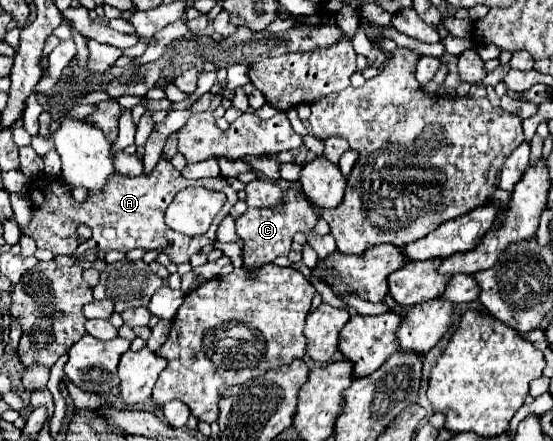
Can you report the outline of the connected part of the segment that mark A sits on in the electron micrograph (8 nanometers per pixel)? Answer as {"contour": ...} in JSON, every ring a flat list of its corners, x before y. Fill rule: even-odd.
{"contour":[[162,160,154,168,152,174,142,174,138,178,126,178,120,174,114,174,112,180,108,182,106,190,102,194,90,194,84,202,76,202,70,194,70,190,62,182,48,182,48,180,38,180,28,186,28,194,32,200,32,220,24,228,24,234,32,236,38,244,38,248,48,248,54,254,84,254,86,250,120,250,128,252,134,248,140,248,144,252,164,252,170,256,170,262,184,264,192,258,192,254,202,252,204,246,212,244,216,240,216,230,220,222,228,216,230,208,238,202,236,190,226,182,226,178,204,178,204,180,188,180,182,178,182,174,168,162],[188,186,202,186,208,190,220,190,228,196,228,202,224,208,218,212,209,230,199,236,184,236,180,232,170,230,164,224,164,212,174,200,174,196],[78,224,88,224,92,228,92,240,80,244,76,228]]}

